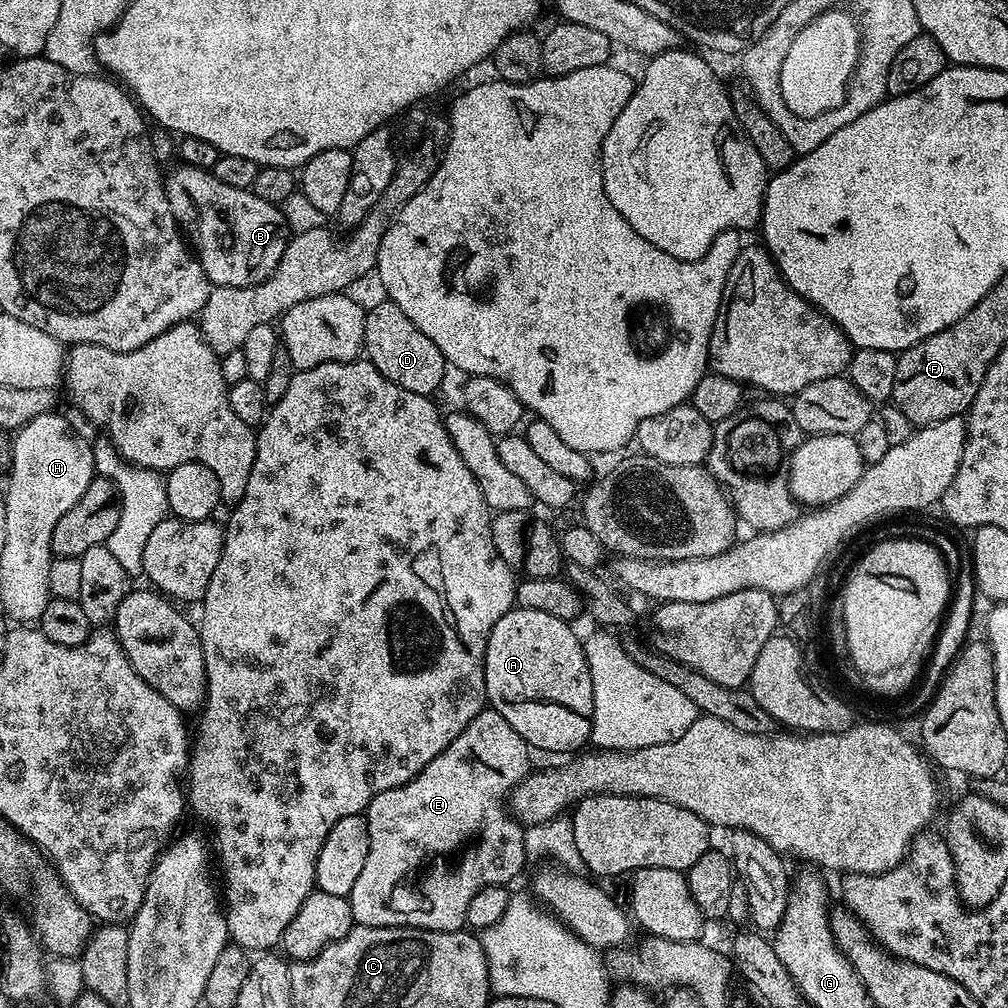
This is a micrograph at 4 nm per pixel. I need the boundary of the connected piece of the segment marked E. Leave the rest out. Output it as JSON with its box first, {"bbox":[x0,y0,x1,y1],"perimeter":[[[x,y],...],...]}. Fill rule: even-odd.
{"bbox":[348,710,530,932],"perimeter":[[[485,710],[477,714],[470,722],[470,726],[466,726],[466,730],[462,730],[462,734],[458,734],[458,738],[454,738],[454,742],[450,742],[450,746],[446,746],[446,750],[442,750],[442,754],[438,754],[438,758],[434,758],[434,762],[426,765],[410,782],[377,794],[368,803],[366,813],[368,822],[366,866],[362,866],[362,874],[358,874],[358,882],[354,882],[354,890],[348,895],[353,921],[359,926],[374,926],[375,928],[421,928],[422,930],[459,932],[467,925],[467,911],[470,910],[470,902],[478,894],[478,890],[495,884],[511,885],[511,880],[523,870],[526,864],[525,829],[521,821],[510,811],[509,805],[508,808],[504,805],[504,799],[507,796],[509,799],[514,790],[523,783],[525,776],[529,775],[528,755],[530,755],[530,749],[526,741],[518,734],[518,730],[514,730],[514,726],[510,726],[510,722],[502,718],[502,714]]]}

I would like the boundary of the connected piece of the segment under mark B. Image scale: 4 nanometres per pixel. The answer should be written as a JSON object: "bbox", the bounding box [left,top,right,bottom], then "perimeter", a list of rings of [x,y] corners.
{"bbox":[166,166,290,288],"perimeter":[[[180,166],[177,169],[166,180],[168,201],[177,224],[190,241],[202,270],[208,275],[209,284],[222,288],[254,286],[270,278],[280,265],[280,259],[290,239],[288,220],[283,211],[277,205],[258,198],[247,188],[235,188],[226,186],[226,182],[218,182],[218,178],[214,178],[207,168]]]}

